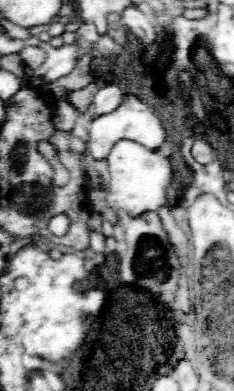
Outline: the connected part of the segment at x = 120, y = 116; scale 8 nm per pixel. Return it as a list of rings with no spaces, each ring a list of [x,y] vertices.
[[[125,96],[123,104],[117,110],[113,110],[109,114],[103,114],[103,116],[93,120],[91,130],[89,130],[89,140],[87,140],[89,154],[95,160],[105,160],[105,156],[109,154],[113,144],[121,138],[129,138],[133,142],[143,144],[149,150],[157,150],[165,142],[165,128],[161,126],[161,120],[157,118],[157,114],[153,112],[153,108],[149,104],[141,102],[137,96]]]

